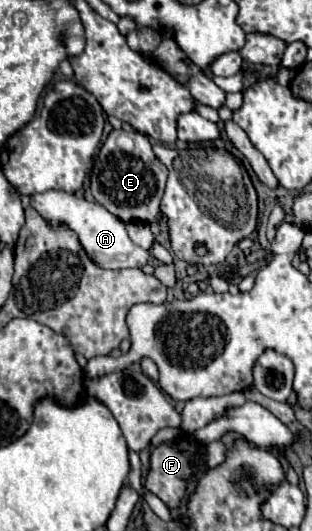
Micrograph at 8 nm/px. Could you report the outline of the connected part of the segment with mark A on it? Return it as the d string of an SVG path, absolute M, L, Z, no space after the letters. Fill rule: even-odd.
M47 191L47 193L35 193L31 195L31 207L35 211L39 211L39 215L53 227L67 227L71 229L79 243L83 245L85 253L89 255L89 259L101 267L101 269L127 269L127 267L145 267L147 259L149 259L149 251L141 249L139 245L135 245L129 235L127 235L127 227L123 221L119 221L115 215L107 213L107 209L103 209L99 203L95 201L85 201L83 197L79 199L73 193L67 191Z

